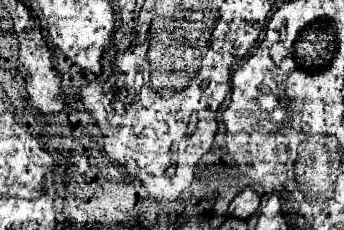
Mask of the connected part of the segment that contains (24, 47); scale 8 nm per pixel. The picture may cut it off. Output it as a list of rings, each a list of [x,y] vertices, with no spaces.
[[[31,27],[31,31],[27,33],[21,33],[18,39],[19,43],[19,58],[17,63],[17,71],[19,75],[25,79],[25,89],[29,93],[29,101],[35,109],[39,109],[41,113],[45,115],[53,115],[53,113],[59,113],[63,109],[63,103],[65,103],[65,95],[61,91],[61,79],[59,75],[53,71],[53,63],[51,63],[51,53],[47,47],[43,35],[41,34],[40,27]]]

